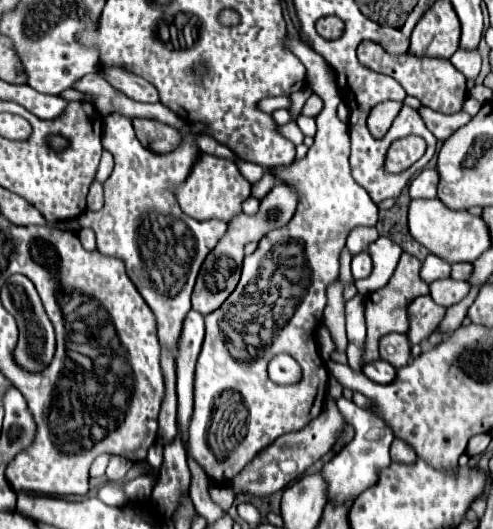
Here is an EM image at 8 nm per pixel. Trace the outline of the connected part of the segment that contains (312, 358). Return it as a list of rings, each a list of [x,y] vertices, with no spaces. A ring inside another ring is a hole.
[[[289,33],[289,47],[291,47],[291,51],[293,51],[293,53],[295,53],[295,55],[297,55],[297,57],[301,59],[301,63],[305,65],[305,69],[307,69],[307,83],[309,83],[309,87],[311,87],[311,89],[313,89],[313,91],[315,91],[315,93],[317,93],[317,95],[319,95],[319,97],[323,99],[323,103],[325,103],[325,107],[323,107],[323,111],[321,111],[321,113],[317,115],[317,133],[315,133],[315,141],[313,141],[313,145],[309,147],[309,151],[307,151],[307,155],[305,155],[303,159],[295,159],[295,161],[293,161],[293,163],[291,163],[289,167],[271,167],[271,173],[275,175],[275,179],[277,179],[277,181],[281,181],[281,183],[285,183],[285,185],[289,185],[289,187],[293,187],[293,189],[297,191],[297,195],[299,195],[299,203],[297,203],[297,211],[295,211],[295,215],[293,215],[293,219],[291,219],[291,223],[287,223],[287,225],[285,225],[285,227],[281,227],[281,229],[273,229],[271,233],[267,233],[267,235],[265,235],[265,237],[263,237],[263,239],[259,241],[259,247],[257,247],[257,251],[255,251],[253,255],[249,255],[249,257],[245,257],[245,261],[243,261],[243,271],[241,271],[241,281],[239,281],[239,285],[237,285],[237,289],[235,289],[235,291],[233,291],[233,293],[229,295],[229,299],[225,301],[225,305],[221,305],[221,307],[219,307],[217,311],[213,311],[213,313],[209,313],[209,315],[205,317],[205,327],[207,327],[207,333],[205,333],[205,341],[203,341],[203,347],[201,347],[201,353],[199,353],[199,359],[197,359],[197,369],[195,369],[195,405],[193,405],[193,415],[191,415],[191,421],[189,421],[189,429],[187,429],[187,455],[189,455],[189,457],[193,457],[193,459],[195,459],[195,461],[197,461],[199,465],[201,465],[201,469],[205,471],[205,475],[207,475],[207,477],[209,477],[209,479],[211,479],[213,483],[217,483],[217,485],[229,485],[229,483],[233,481],[233,477],[235,477],[235,475],[239,475],[239,473],[243,471],[243,467],[245,467],[247,463],[251,463],[251,461],[253,461],[253,457],[255,457],[255,455],[257,455],[259,451],[263,451],[265,447],[269,447],[269,445],[271,445],[271,443],[273,443],[273,441],[275,441],[277,437],[281,437],[281,435],[285,435],[285,433],[291,433],[291,431],[301,431],[301,429],[303,429],[303,427],[305,427],[305,425],[307,425],[307,423],[309,423],[309,421],[313,419],[313,417],[317,417],[317,415],[319,415],[319,411],[321,411],[321,405],[323,405],[323,383],[325,383],[325,379],[327,379],[327,369],[325,369],[325,365],[321,363],[321,357],[319,357],[319,351],[317,351],[317,343],[315,343],[315,331],[317,331],[317,325],[319,325],[319,323],[321,323],[321,319],[323,319],[323,309],[325,309],[325,303],[327,303],[327,299],[325,299],[325,289],[327,289],[327,285],[329,285],[329,283],[333,283],[333,281],[337,279],[337,275],[339,275],[339,253],[341,253],[341,249],[343,249],[343,245],[345,245],[345,239],[347,239],[347,235],[349,235],[349,231],[351,231],[353,227],[357,227],[357,225],[367,225],[367,227],[373,227],[373,225],[377,223],[377,205],[375,205],[375,203],[371,201],[371,197],[367,195],[367,191],[365,191],[363,187],[359,187],[359,185],[355,183],[355,179],[351,177],[351,167],[349,167],[349,131],[347,131],[347,125],[345,125],[345,123],[341,123],[341,121],[339,121],[339,117],[337,117],[337,105],[341,103],[341,97],[339,97],[339,91],[337,91],[337,85],[335,85],[335,81],[333,81],[333,73],[331,73],[331,69],[329,69],[329,65],[325,63],[325,59],[323,59],[323,57],[321,57],[319,53],[315,53],[313,49],[309,49],[309,47],[307,47],[307,45],[305,45],[305,43],[301,41],[301,39],[297,39],[297,35],[293,35],[293,33]],[[245,283],[255,283],[255,305],[251,305],[253,301],[249,301],[251,297],[247,297],[247,291],[245,291]],[[249,305],[251,305],[251,307],[255,307],[255,309],[259,309],[259,311],[263,311],[263,309],[267,309],[267,313],[271,313],[271,323],[269,323],[269,325],[271,325],[271,343],[265,343],[265,325],[261,323],[261,321],[265,321],[265,313],[253,313],[253,311],[247,311],[247,313],[229,313],[229,307],[247,307],[247,309],[249,309]],[[261,343],[265,345],[265,349],[263,349],[263,353],[261,353],[261,355],[259,355],[257,359],[253,359],[253,357],[255,357],[255,351],[257,351],[257,347],[259,347]],[[279,353],[289,353],[289,355],[291,355],[293,359],[297,359],[297,361],[299,361],[299,365],[301,365],[301,369],[303,369],[303,379],[301,379],[301,381],[299,381],[297,385],[277,385],[277,383],[273,383],[273,381],[271,381],[271,379],[267,377],[267,363],[269,363],[269,359],[273,359],[273,357],[275,357],[275,355],[279,355]]]

